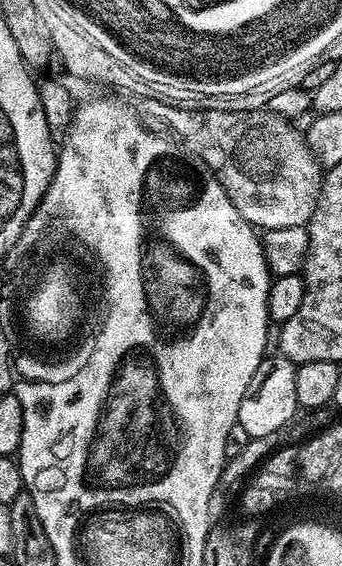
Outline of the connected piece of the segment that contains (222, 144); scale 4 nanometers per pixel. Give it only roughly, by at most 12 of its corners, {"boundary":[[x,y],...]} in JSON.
{"boundary":[[193,110],[165,133],[243,223],[309,223],[324,167],[291,119]]}

